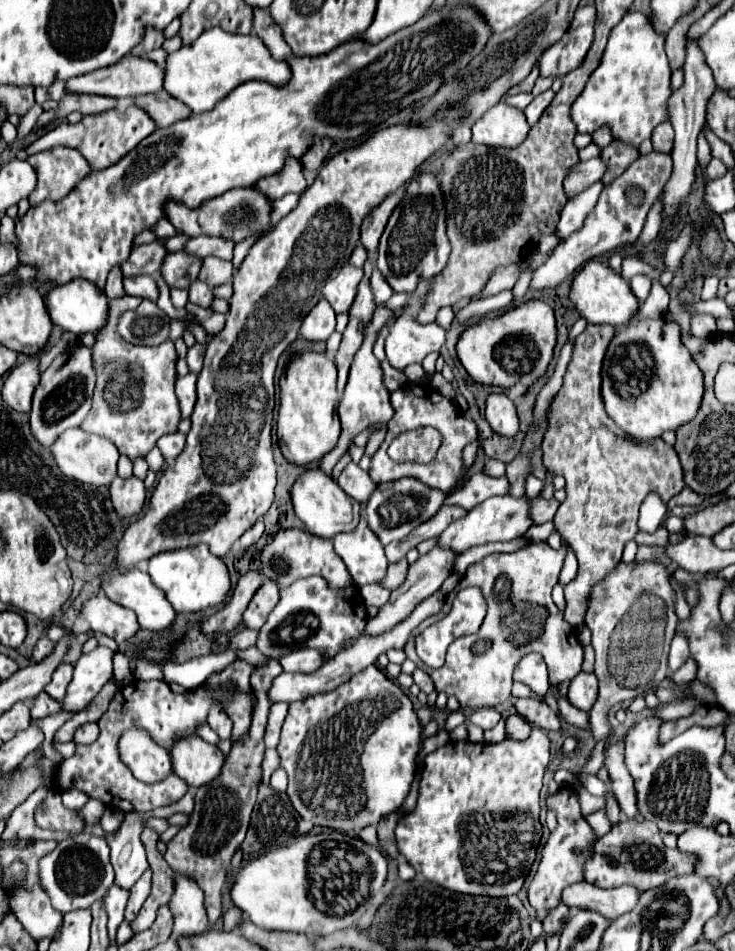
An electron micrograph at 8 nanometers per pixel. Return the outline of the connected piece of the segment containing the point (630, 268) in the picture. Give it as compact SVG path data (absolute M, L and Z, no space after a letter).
M626 257L622 263L622 277L630 280L634 275L642 274L654 280L659 278L661 270L636 258Z

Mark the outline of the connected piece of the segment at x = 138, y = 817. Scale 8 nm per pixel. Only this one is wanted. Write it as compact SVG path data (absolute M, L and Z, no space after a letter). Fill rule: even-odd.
M168 806L168 808L156 808L154 812L128 812L116 834L106 834L99 825L89 825L83 829L84 833L93 835L96 833L108 840L112 850L112 866L116 872L114 880L116 886L130 890L134 882L142 876L142 872L148 870L144 846L140 842L142 820L152 816L170 816L172 810L174 808Z

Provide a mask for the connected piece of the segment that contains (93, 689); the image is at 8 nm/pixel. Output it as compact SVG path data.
M98 646L90 654L82 654L74 666L74 678L62 700L62 712L80 712L112 678L112 650Z

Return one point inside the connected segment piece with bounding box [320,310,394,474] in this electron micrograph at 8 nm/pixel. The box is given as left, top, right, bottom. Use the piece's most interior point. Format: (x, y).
(365, 401)

